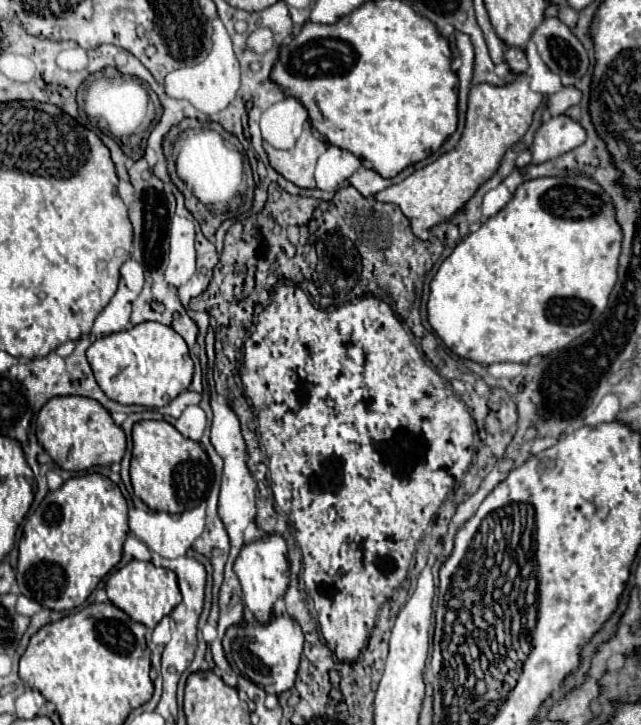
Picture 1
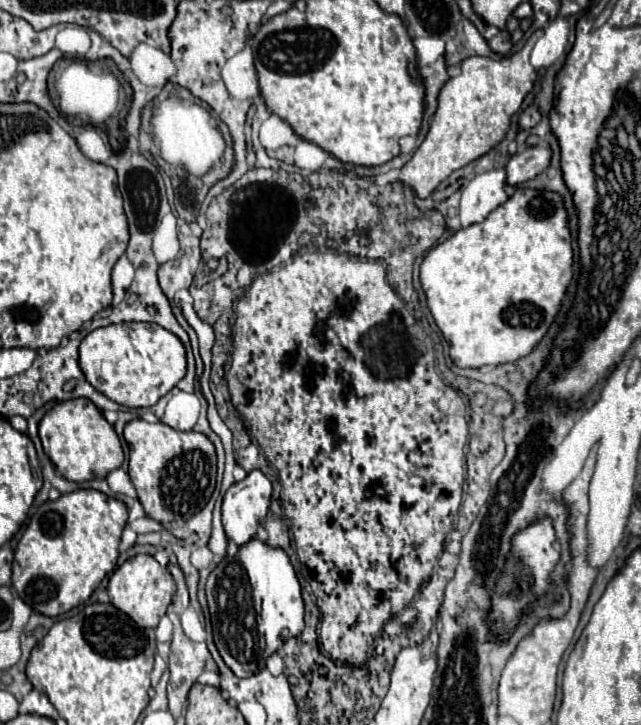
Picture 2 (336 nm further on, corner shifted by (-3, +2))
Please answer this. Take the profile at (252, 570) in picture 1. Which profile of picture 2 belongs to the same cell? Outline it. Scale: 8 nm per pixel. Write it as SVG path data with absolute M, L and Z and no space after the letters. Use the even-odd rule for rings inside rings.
M251 470L243 480L231 484L223 496L223 526L227 538L237 546L257 534L271 502L271 482L261 470Z

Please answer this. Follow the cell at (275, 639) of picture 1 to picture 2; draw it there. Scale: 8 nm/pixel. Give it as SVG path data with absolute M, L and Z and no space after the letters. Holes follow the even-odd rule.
M257 536L251 538L247 546L239 546L235 556L225 556L223 562L219 562L219 566L211 570L205 590L207 590L207 604L209 604L209 614L211 614L215 646L221 658L225 660L225 664L239 678L259 672L259 668L265 666L265 658L277 652L285 640L299 636L305 626L301 586L289 562L289 556L281 548L261 542Z

